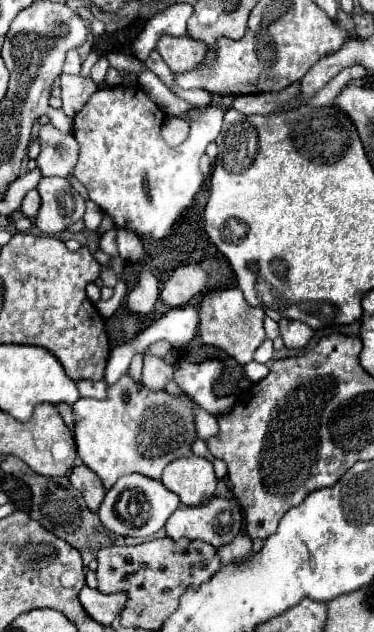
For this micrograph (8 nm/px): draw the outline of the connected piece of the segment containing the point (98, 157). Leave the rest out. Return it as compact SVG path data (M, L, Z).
M117 85L117 87L99 89L75 115L73 131L75 131L75 139L81 145L75 177L87 187L91 201L97 203L101 211L115 221L117 227L131 229L139 237L165 239L171 235L173 227L183 219L185 211L193 203L193 197L203 187L205 179L199 171L199 159L201 159L201 153L205 153L207 145L215 141L215 137L219 135L223 113L225 109L217 109L217 107L203 111L199 121L191 123L189 137L181 145L169 147L161 137L161 123L165 115L147 97L143 89L139 89L137 85Z

